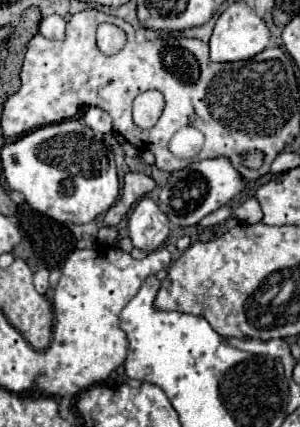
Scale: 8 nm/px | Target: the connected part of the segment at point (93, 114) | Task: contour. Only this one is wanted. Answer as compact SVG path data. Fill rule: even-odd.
M89 106L89 108L87 108L83 120L85 120L85 124L87 124L93 132L103 132L103 134L107 134L107 132L111 132L111 128L113 128L113 126L111 126L111 116L109 116L105 110L95 108L95 106Z

